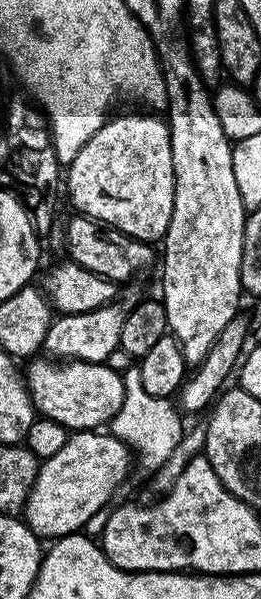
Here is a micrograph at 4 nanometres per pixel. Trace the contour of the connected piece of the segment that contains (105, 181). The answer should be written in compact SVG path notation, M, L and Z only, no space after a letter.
M126 114L123 118L111 117L98 129L96 136L92 136L92 140L88 140L88 144L84 144L84 148L80 148L80 152L76 152L76 160L69 162L64 170L65 193L70 193L70 202L78 209L75 211L81 217L92 218L95 222L101 222L104 226L111 226L113 230L124 232L129 238L135 238L141 242L149 242L151 244L161 243L165 239L168 232L168 224L172 220L172 204L174 203L174 169L172 168L170 127L161 117L159 118L153 118L150 114Z

